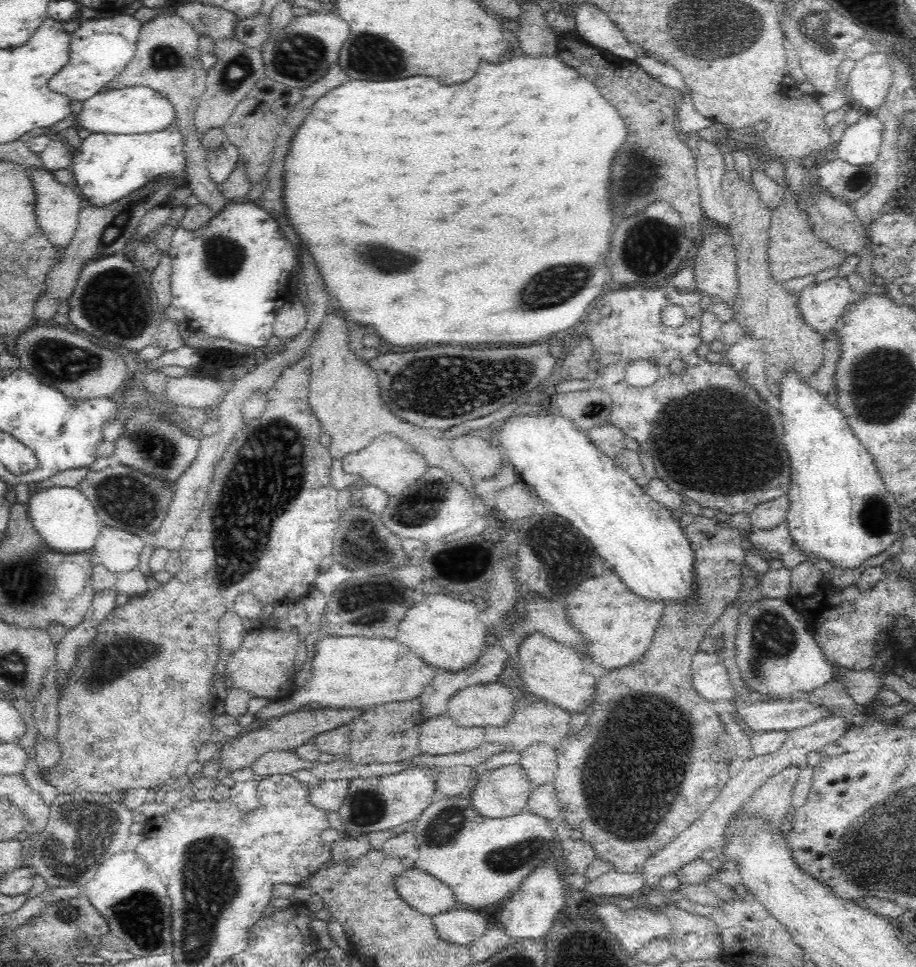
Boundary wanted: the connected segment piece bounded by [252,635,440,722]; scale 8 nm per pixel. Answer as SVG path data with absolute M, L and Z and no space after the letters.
M329 635L320 639L314 649L312 675L309 681L300 689L295 688L288 695L288 702L284 702L282 708L278 708L278 699L276 699L258 712L252 713L254 721L276 719L305 707L360 709L361 707L382 704L382 702L417 701L430 681L440 672L437 667L424 662L414 651L398 644L396 640L386 640L386 638L364 638L362 635L345 637Z

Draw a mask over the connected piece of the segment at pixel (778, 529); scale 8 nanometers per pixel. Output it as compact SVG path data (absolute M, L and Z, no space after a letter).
M786 522L771 528L770 530L760 530L754 528L749 536L753 548L762 554L777 552L784 555L794 550L793 538L789 535L790 531Z

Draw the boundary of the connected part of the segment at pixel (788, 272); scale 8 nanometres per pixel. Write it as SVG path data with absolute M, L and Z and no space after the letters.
M785 191L783 203L771 210L771 215L767 255L769 271L774 280L785 283L793 278L798 278L798 276L815 275L817 272L839 267L848 256L852 256L852 254L832 248L827 242L814 234L809 216L800 210L796 199L792 197L792 193Z

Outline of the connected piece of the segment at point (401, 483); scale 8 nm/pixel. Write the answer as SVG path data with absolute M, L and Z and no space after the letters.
M390 433L380 434L362 450L346 454L341 458L341 463L344 472L356 477L360 485L378 487L390 497L398 496L412 487L429 468L426 459L412 445Z

